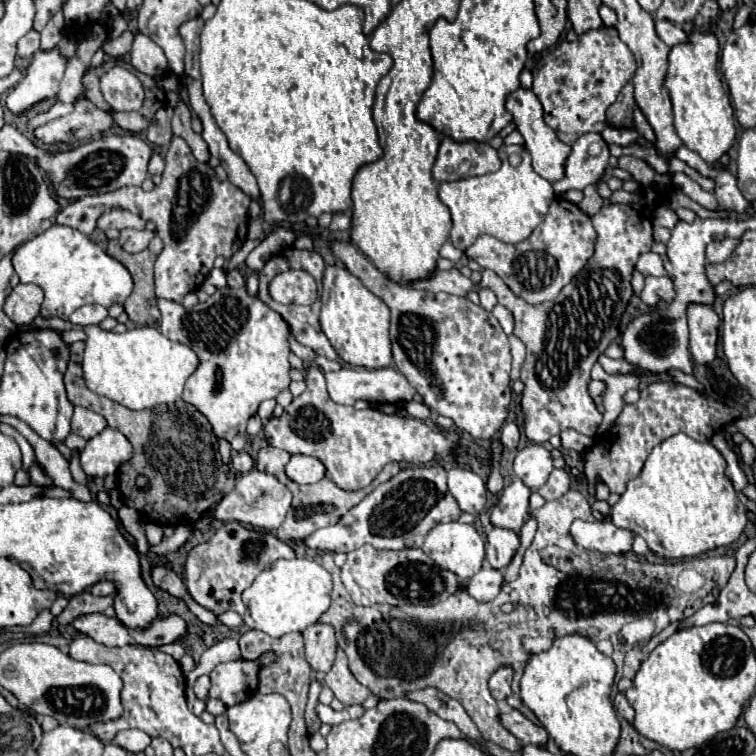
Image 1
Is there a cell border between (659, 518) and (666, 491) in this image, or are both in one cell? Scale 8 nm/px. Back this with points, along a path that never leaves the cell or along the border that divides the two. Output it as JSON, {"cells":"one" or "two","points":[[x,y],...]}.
{"cells":"one","points":[[661,505]]}

